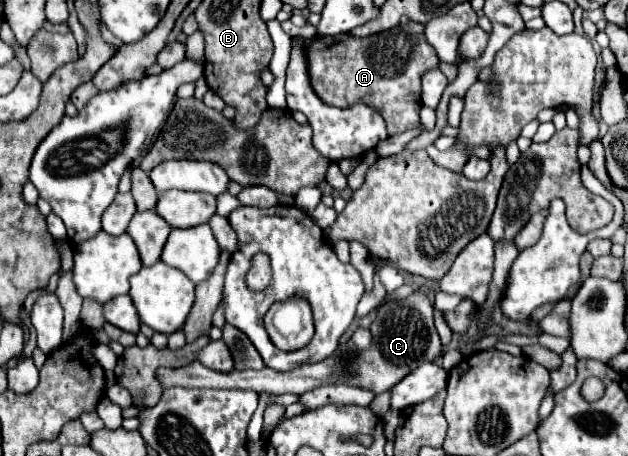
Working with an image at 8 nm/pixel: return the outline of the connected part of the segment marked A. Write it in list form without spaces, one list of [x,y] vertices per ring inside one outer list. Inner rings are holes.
[[[415,22],[399,24],[393,30],[367,38],[355,38],[351,34],[331,38],[317,36],[309,42],[307,58],[311,66],[311,86],[325,104],[347,108],[359,100],[371,102],[371,106],[381,110],[389,134],[419,128],[421,76],[439,64],[433,46],[427,46],[423,38],[423,24]]]

